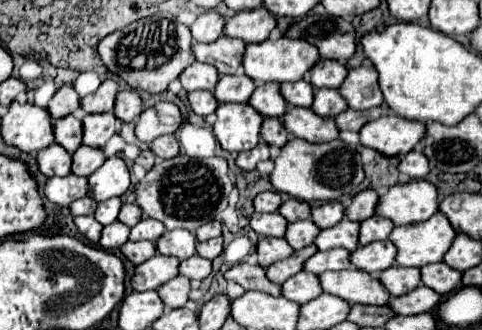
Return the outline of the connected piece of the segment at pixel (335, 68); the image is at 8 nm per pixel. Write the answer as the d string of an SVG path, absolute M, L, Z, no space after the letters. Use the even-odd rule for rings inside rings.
M319 59L315 63L315 67L311 67L311 79L309 83L315 87L315 89L321 89L321 87L331 87L331 89L337 89L343 79L347 77L347 67L341 65L339 61L331 61L331 59Z

